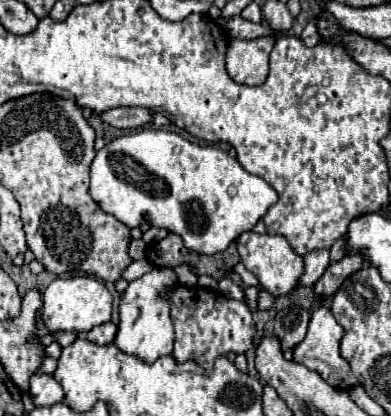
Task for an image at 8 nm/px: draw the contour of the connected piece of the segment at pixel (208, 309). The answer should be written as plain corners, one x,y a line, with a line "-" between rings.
177,285
169,291
171,299
171,319
175,325
175,361
195,359
205,365
205,369
213,367
213,361
225,353
245,353
251,347
255,335
255,323
251,319
251,309
243,301
229,299
219,291
201,289
201,287
185,287

